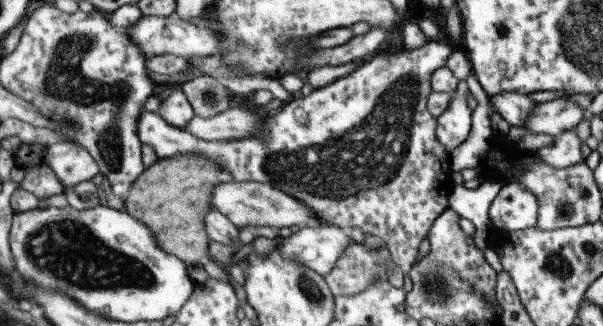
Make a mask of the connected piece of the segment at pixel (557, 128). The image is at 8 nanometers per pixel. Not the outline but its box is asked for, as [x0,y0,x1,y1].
[523,98,586,136]

